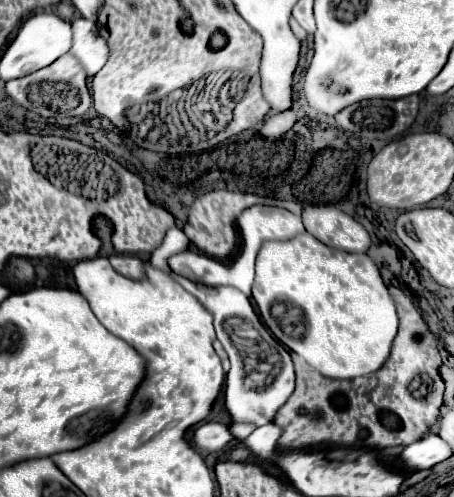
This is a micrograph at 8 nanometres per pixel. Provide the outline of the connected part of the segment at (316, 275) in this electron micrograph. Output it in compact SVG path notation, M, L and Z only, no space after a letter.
M302 233L290 241L266 241L256 257L256 279L252 297L260 317L270 333L298 353L310 367L320 369L328 379L356 379L378 371L388 359L392 339L398 331L398 315L380 271L364 253L346 253L322 245L310 233Z

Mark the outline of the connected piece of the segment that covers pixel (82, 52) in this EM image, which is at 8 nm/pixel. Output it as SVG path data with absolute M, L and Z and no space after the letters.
M74 19L72 23L74 31L74 43L70 53L84 65L86 73L94 77L108 61L108 45L100 37L96 23L86 19Z

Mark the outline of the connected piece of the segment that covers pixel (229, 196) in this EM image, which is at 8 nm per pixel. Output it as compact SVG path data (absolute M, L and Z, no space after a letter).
M208 191L194 199L194 203L188 211L188 221L184 225L184 233L204 255L214 257L214 259L226 259L236 245L236 217L244 209L258 205L258 203L284 207L284 209L292 211L294 215L302 213L302 205L298 201L280 201L280 199L270 199L270 197L250 195L250 193L234 193L234 191Z

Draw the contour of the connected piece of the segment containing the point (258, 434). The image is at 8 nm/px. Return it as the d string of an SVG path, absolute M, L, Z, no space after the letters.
M264 425L254 429L248 437L240 439L240 443L244 443L260 459L270 459L278 437L280 437L280 429L276 425Z

